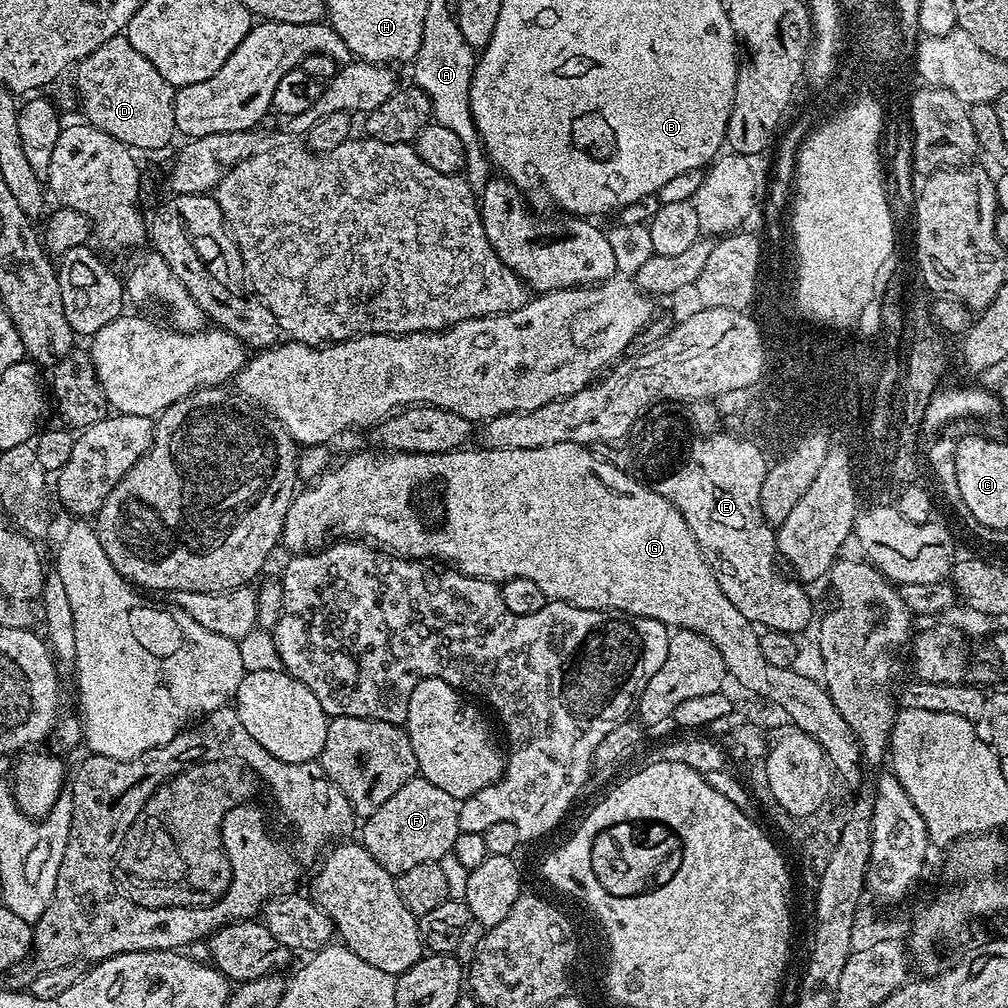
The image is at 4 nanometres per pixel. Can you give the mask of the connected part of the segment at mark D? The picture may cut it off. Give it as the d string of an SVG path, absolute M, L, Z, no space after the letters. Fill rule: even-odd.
M121 34L102 42L94 54L75 65L76 88L80 91L83 119L98 130L118 138L133 150L164 148L177 135L174 122L176 89Z

